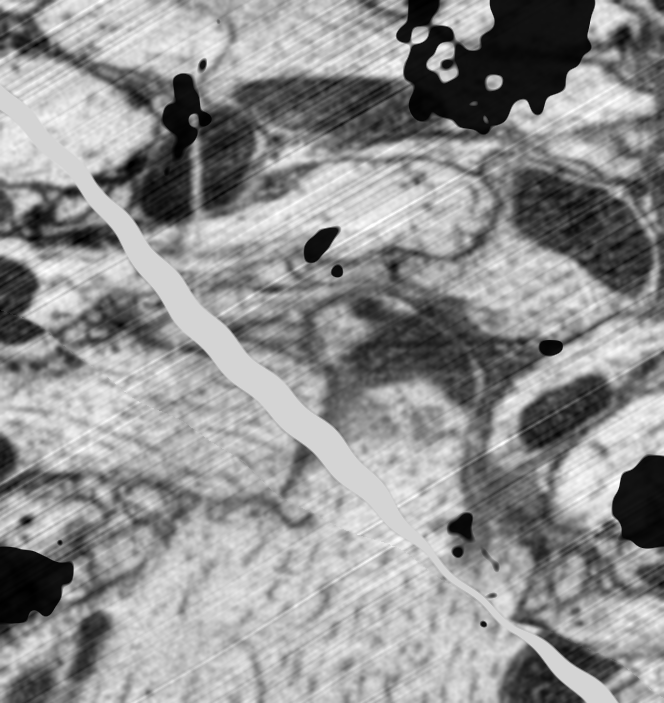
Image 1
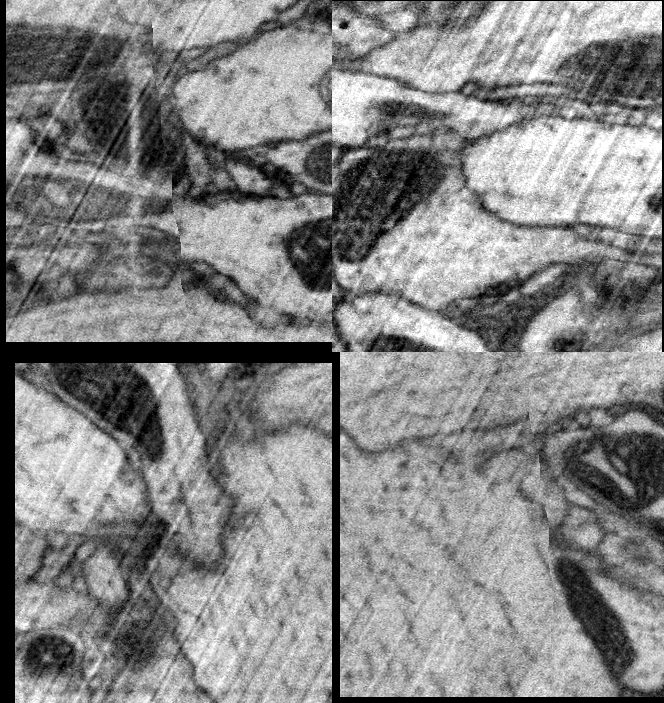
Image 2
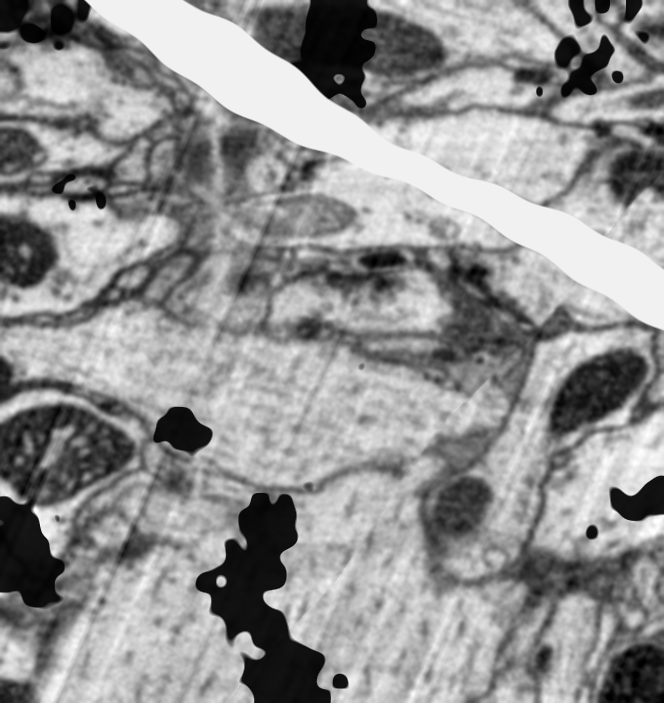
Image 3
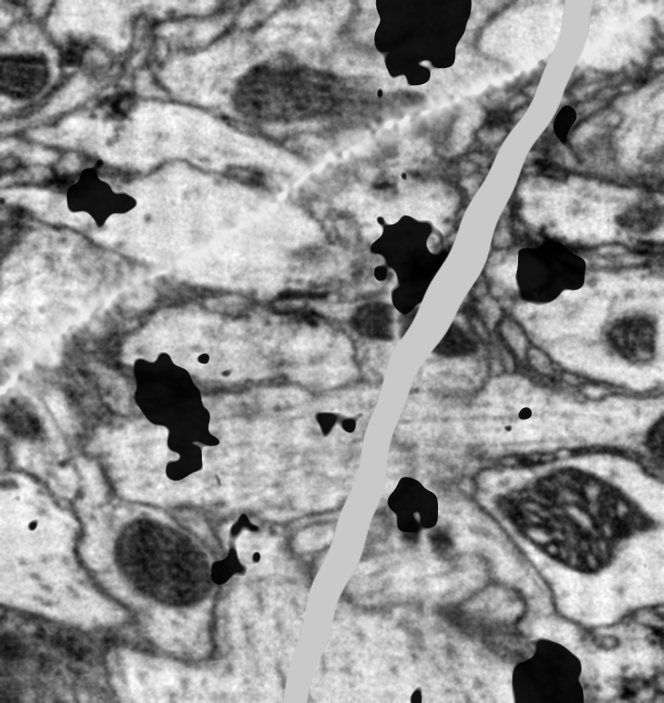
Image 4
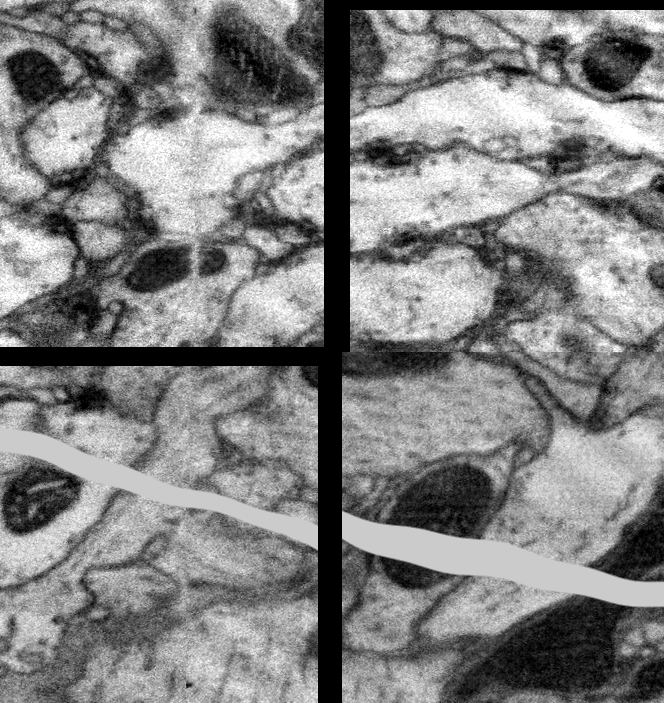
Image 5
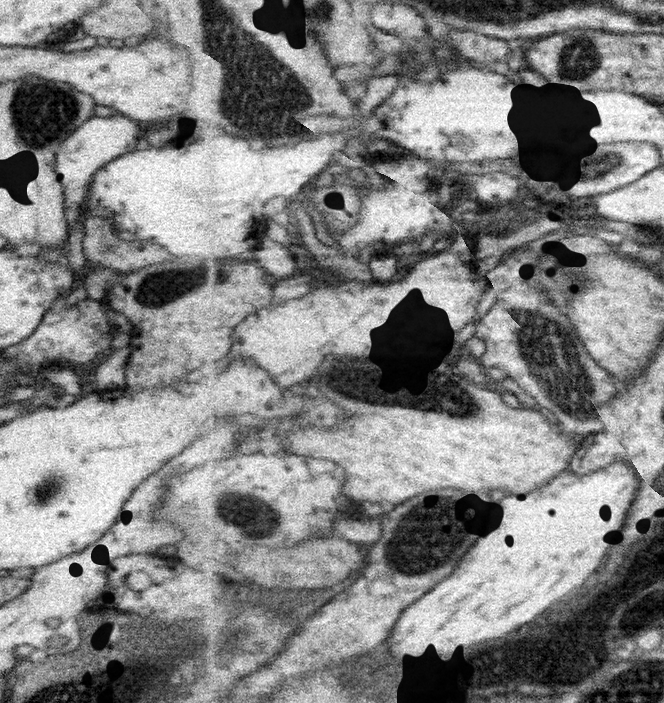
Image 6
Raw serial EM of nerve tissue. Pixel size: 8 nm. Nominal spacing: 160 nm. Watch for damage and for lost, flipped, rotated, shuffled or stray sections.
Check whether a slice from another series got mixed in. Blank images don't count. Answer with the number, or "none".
none

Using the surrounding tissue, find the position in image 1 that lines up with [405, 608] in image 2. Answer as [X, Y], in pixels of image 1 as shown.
[264, 693]

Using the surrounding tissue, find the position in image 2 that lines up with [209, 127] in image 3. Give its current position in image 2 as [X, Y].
[140, 96]

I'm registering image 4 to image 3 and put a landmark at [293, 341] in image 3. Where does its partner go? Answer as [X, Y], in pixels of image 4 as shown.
[315, 378]

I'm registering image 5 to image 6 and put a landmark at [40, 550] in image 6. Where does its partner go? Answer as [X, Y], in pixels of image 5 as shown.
[14, 566]

